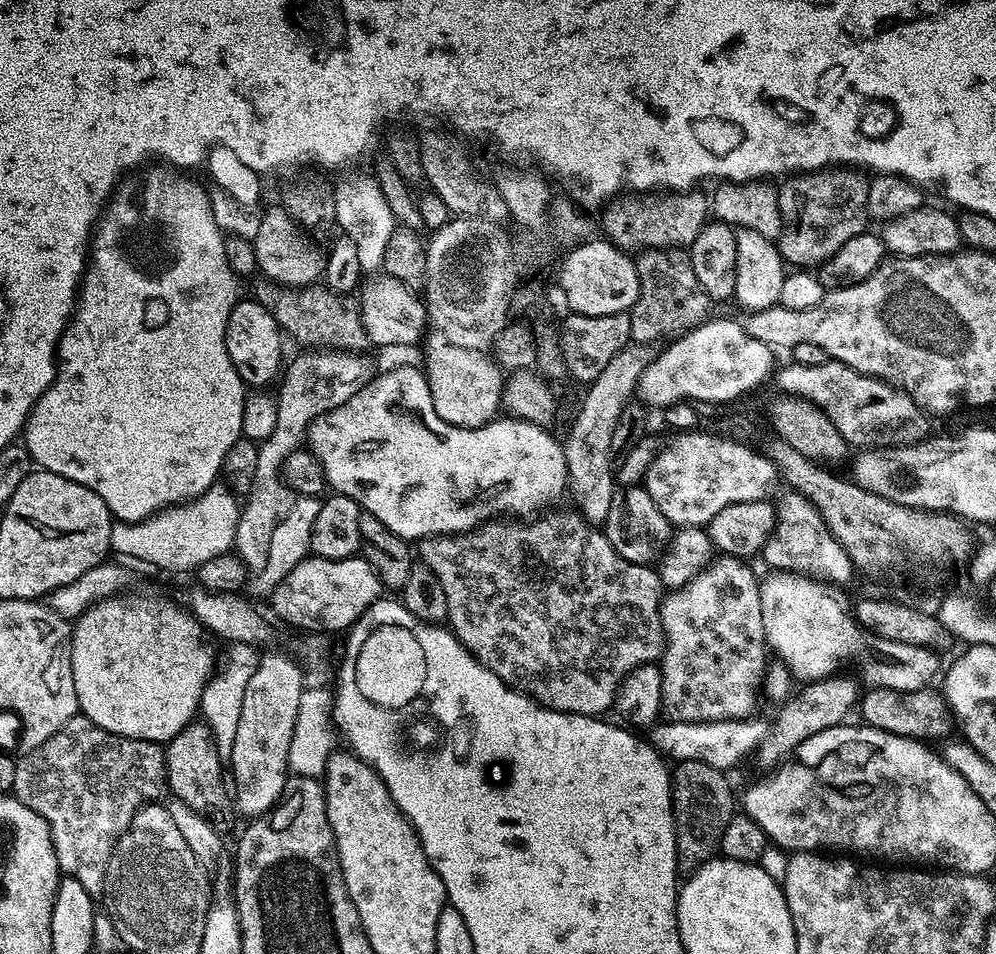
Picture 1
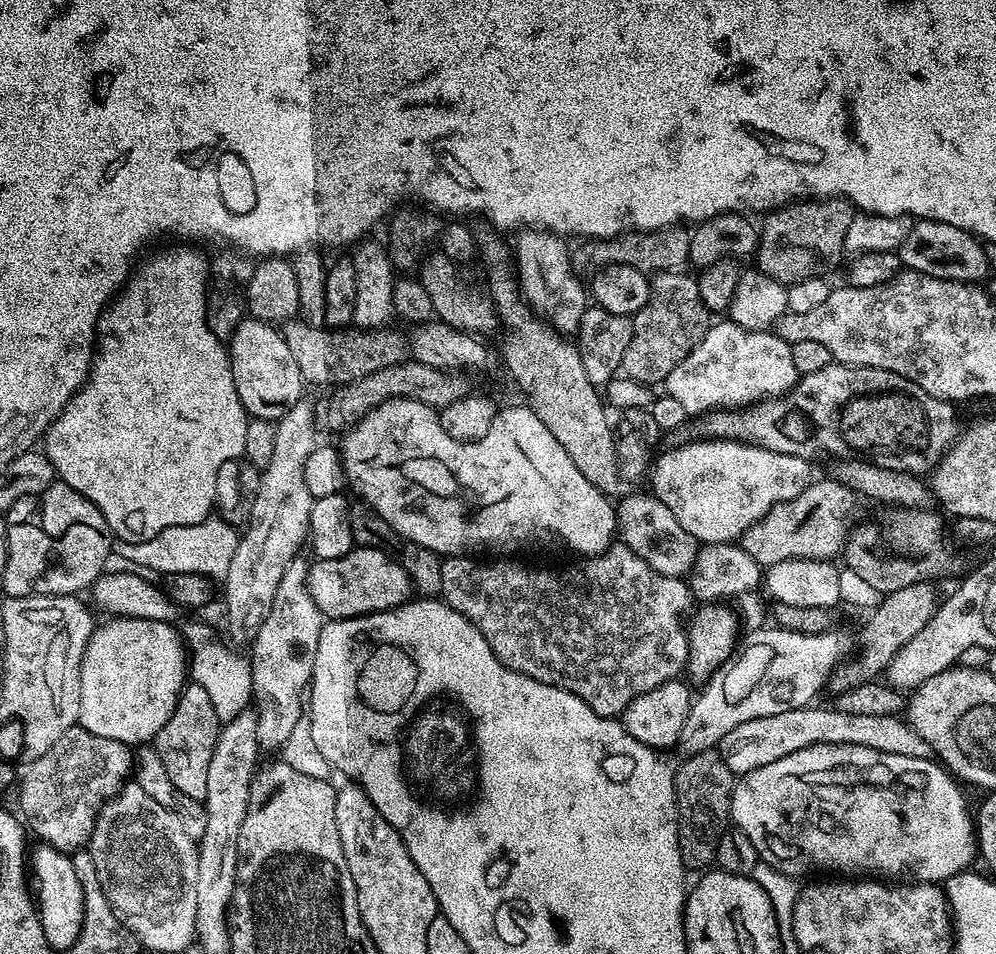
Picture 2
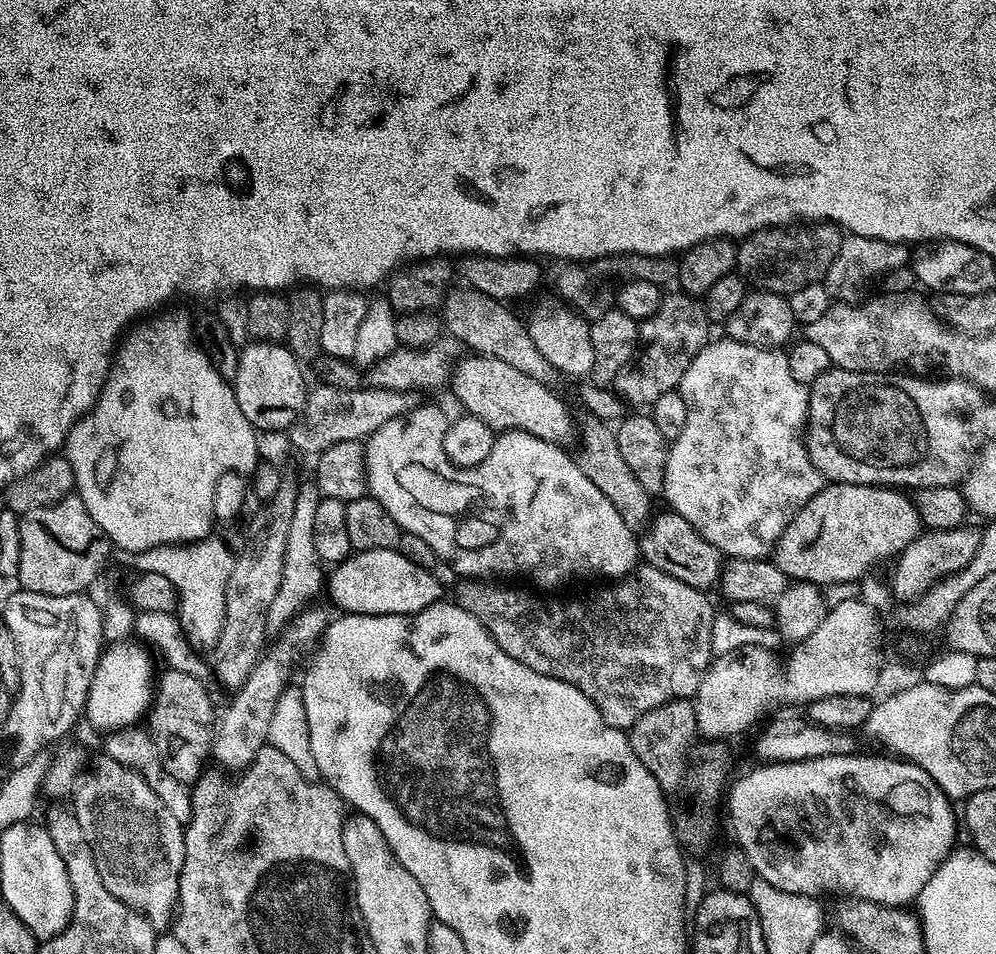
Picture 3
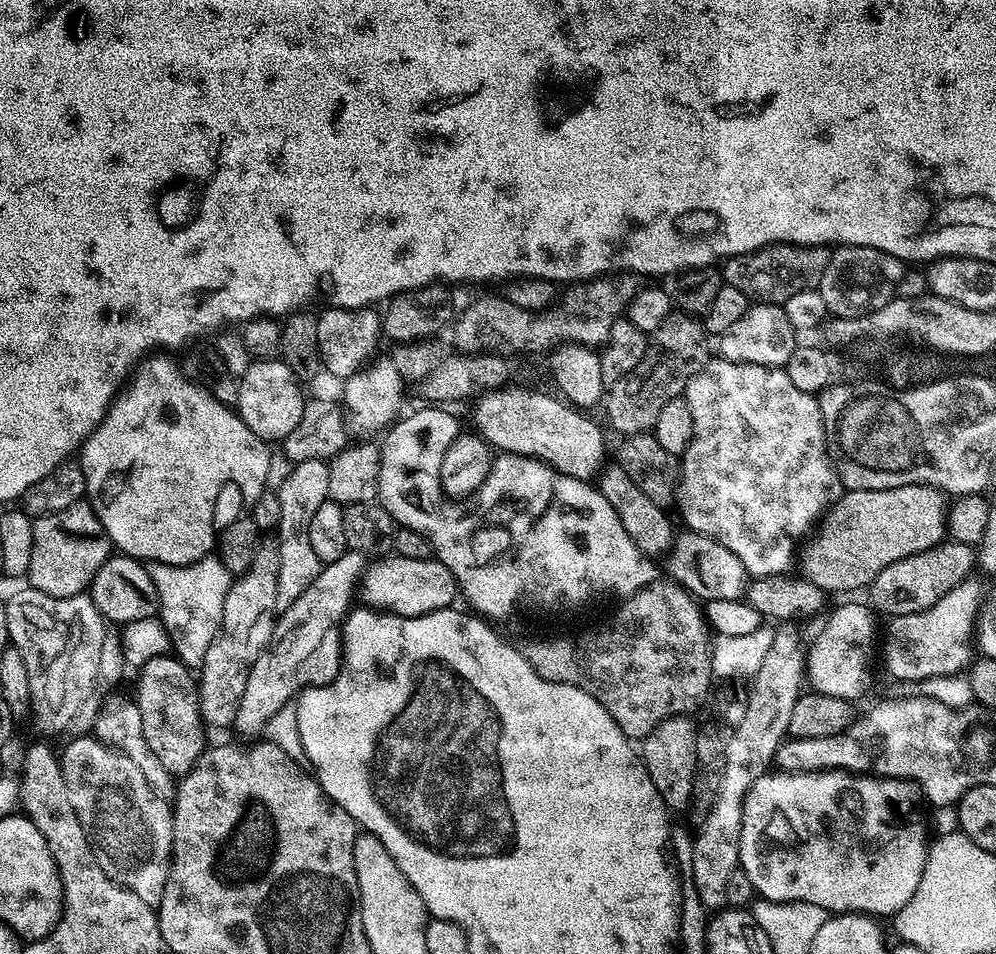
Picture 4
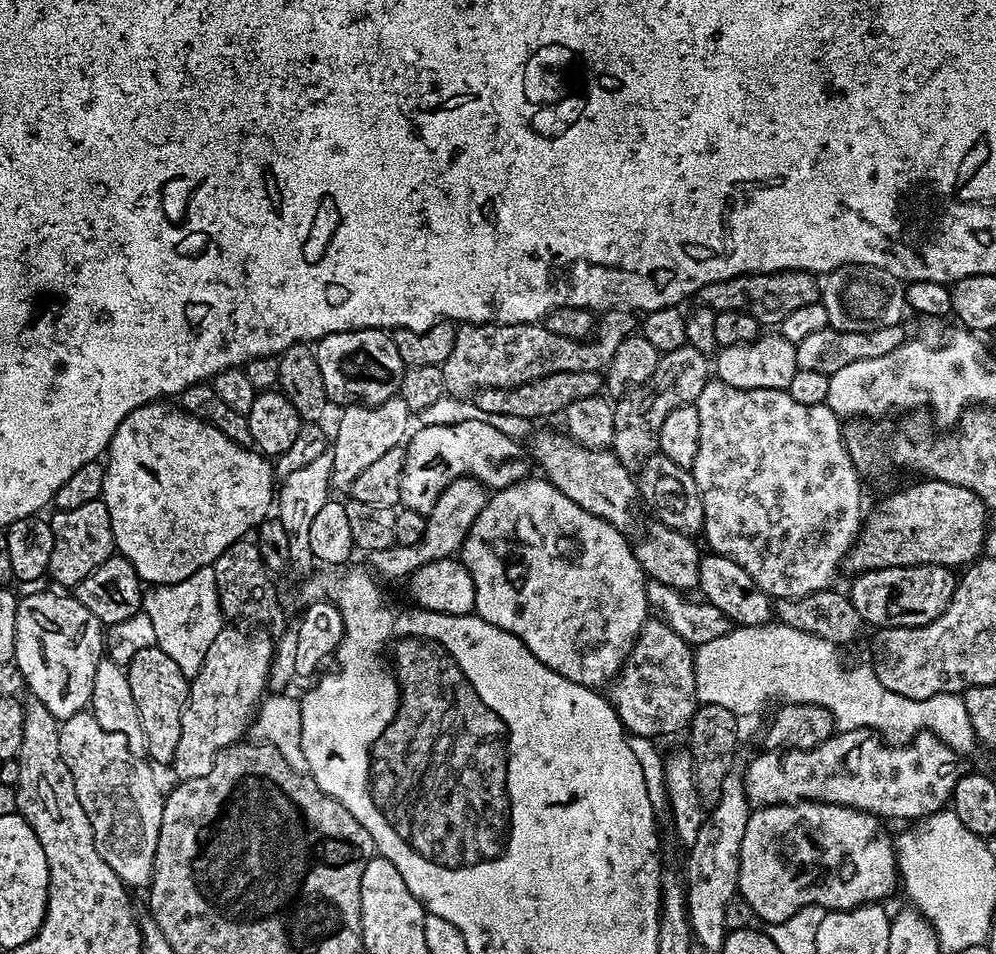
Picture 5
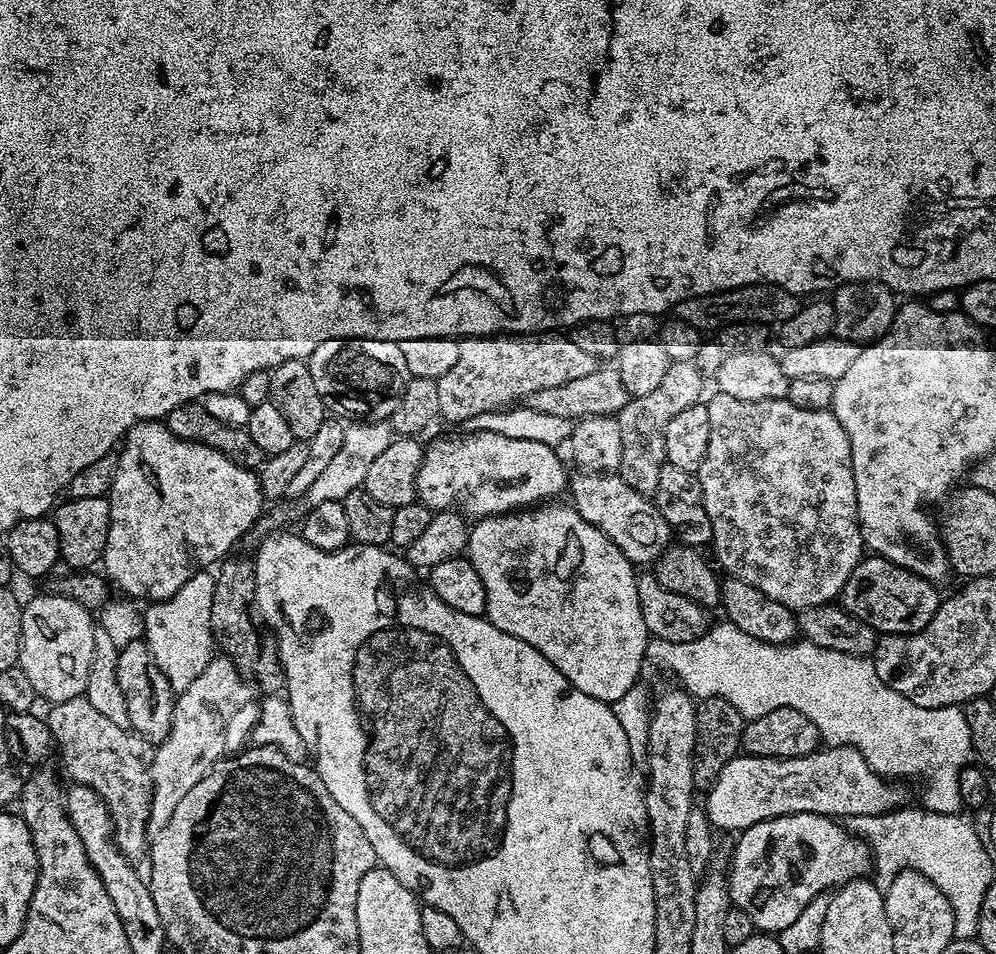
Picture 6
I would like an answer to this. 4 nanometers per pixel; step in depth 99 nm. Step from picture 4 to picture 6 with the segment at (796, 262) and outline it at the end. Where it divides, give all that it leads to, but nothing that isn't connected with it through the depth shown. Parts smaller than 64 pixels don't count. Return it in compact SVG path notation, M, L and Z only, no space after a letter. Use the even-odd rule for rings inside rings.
M751 284L745 288L735 288L729 292L722 292L710 296L691 296L677 304L674 309L675 319L694 326L701 334L715 333L728 324L737 322L742 324L763 324L765 326L779 326L802 307L801 297L787 292L781 288L775 288L772 284Z

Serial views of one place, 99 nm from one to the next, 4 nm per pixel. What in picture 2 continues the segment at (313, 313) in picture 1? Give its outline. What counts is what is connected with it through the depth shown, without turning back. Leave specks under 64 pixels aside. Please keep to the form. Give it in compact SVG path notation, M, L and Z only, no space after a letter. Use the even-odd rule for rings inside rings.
M295 318L283 325L286 346L298 362L302 378L309 384L353 384L388 366L402 364L410 352L410 344L396 332L389 330L333 330L327 326L313 326L303 318Z

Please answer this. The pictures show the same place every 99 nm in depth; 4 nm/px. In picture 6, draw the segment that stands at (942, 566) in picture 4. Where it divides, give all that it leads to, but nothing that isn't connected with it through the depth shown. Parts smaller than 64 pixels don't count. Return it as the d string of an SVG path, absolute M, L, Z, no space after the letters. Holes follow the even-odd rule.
M868 554L860 559L858 566L854 566L850 578L846 578L846 586L842 593L842 607L845 612L861 620L863 624L870 625L877 634L908 636L912 632L921 632L930 622L930 618L934 618L934 614L939 610L942 596L936 593L936 588L937 585L933 581L923 580L921 576L905 568L899 568L889 560L883 560L875 554Z

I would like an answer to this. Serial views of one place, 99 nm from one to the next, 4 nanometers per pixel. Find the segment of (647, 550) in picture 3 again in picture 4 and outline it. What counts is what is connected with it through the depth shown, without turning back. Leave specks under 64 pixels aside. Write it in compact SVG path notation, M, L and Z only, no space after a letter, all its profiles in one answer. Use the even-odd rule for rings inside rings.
M684 530L675 537L672 551L667 557L668 572L675 583L692 593L697 601L745 599L750 577L734 550L726 550L722 542L700 532Z

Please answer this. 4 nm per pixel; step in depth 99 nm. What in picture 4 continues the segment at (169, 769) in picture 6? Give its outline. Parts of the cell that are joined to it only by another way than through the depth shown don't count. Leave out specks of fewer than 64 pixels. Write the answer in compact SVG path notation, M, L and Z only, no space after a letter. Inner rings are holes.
M261 547L257 551L250 570L239 577L226 594L226 606L222 610L222 626L210 642L210 650L206 650L206 658L198 669L198 687L200 690L200 719L205 725L213 724L216 728L235 725L236 711L242 702L242 690L246 690L246 678L250 674L250 666L262 654L262 650L270 642L272 632L276 629L278 609L278 554L275 547Z

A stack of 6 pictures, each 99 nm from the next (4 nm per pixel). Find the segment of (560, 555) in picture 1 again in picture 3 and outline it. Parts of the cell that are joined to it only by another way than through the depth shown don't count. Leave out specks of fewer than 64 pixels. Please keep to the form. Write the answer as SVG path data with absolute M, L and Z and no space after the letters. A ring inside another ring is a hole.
M637 567L627 576L609 583L607 585L609 588L604 588L601 592L594 593L593 596L584 596L581 600L543 600L540 596L531 596L530 593L519 592L516 588L487 588L484 585L487 583L476 578L464 578L459 583L460 585L456 588L456 596L454 596L455 603L459 604L462 610L474 614L474 618L478 618L478 622L482 622L482 626L494 638L494 642L498 642L498 646L502 646L502 650L506 650L506 654L510 654L510 658L522 662L522 666L530 666L530 670L534 670L538 674L558 678L578 690L582 690L582 694L586 694L586 698L590 698L590 702L594 702L594 706L600 711L606 723L621 730L631 730L634 722L638 722L638 718L642 718L642 714L646 714L666 702L692 698L714 659L712 642L714 613L712 613L712 604L708 601L709 593L694 586L686 586L686 582L678 582L678 578L657 568Z

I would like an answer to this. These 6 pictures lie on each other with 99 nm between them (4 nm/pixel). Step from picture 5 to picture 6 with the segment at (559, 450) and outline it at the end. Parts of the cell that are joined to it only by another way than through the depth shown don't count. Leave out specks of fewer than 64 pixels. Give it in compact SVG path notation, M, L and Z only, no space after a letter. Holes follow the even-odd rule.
M576 472L569 479L570 503L590 526L602 530L622 554L633 566L640 564L651 565L660 559L670 547L670 541L674 533L672 527L662 518L662 514L657 510L655 503L649 497L643 496L641 492L636 492L618 474L613 473L585 473Z

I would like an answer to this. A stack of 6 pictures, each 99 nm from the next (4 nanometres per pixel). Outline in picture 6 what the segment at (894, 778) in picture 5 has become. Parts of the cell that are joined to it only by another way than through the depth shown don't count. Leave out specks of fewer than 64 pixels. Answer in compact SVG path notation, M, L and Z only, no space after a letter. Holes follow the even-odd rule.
M824 746L805 756L785 760L737 754L726 762L726 766L722 766L722 774L718 774L711 788L707 789L706 811L713 829L720 831L721 828L722 831L733 834L739 834L763 820L788 816L792 812L809 812L833 818L880 816L884 812L896 811L905 803L903 794L892 784L895 783L876 775L876 771L864 761L856 748Z

